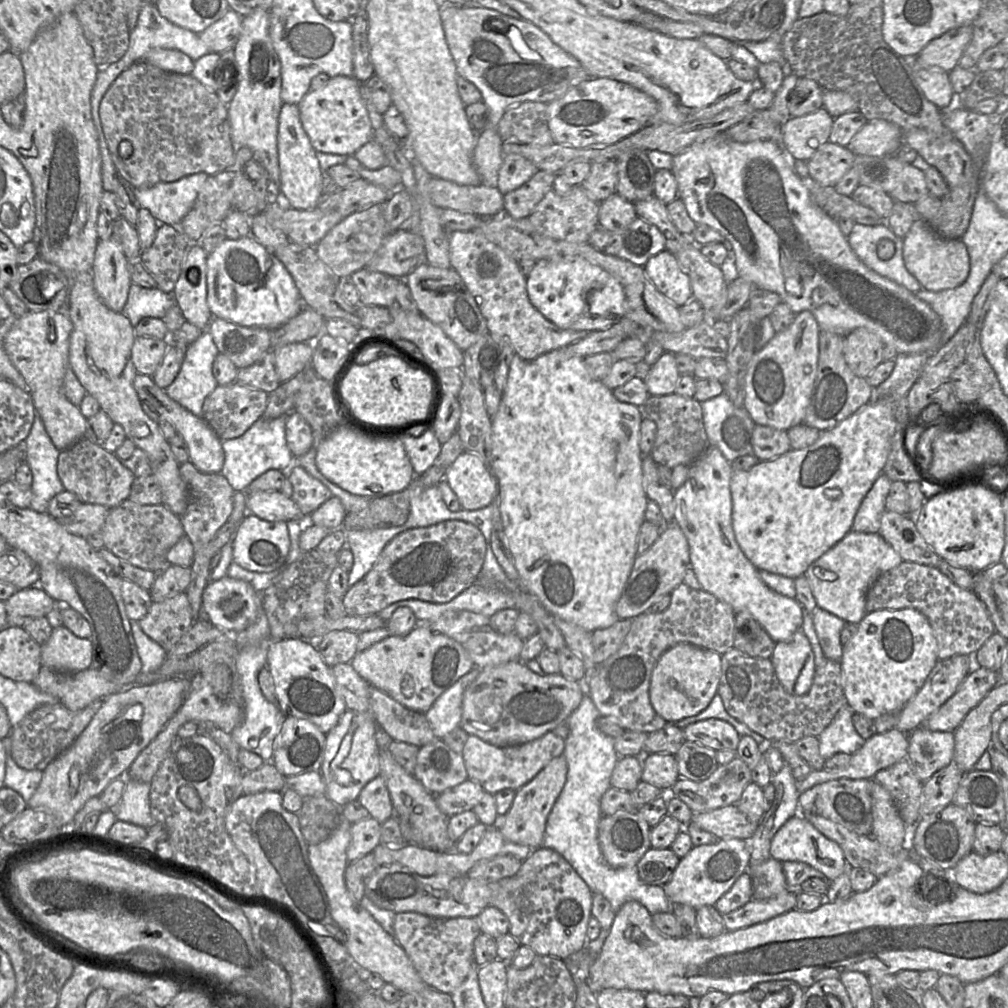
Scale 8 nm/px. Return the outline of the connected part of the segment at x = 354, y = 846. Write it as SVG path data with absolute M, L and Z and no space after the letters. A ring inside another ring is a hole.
M371 816L351 825L351 839L347 848L349 862L371 853L381 843L381 824Z

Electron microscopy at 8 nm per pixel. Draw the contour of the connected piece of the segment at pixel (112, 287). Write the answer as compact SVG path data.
M115 237L99 240L93 262L94 289L104 305L122 312L132 284L128 260Z

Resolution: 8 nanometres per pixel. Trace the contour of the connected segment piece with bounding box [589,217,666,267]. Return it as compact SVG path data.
M637 217L628 227L608 231L598 226L589 243L597 250L643 267L654 255L665 250L665 238L659 229Z

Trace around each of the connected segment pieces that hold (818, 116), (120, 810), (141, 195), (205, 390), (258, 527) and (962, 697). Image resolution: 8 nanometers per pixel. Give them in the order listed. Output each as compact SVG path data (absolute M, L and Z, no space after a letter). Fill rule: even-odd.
M821 107L814 112L800 116L790 117L781 127L781 146L792 161L808 161L820 145L829 140L834 118Z
M126 778L123 795L113 810L118 821L131 823L148 829L155 820L150 812L150 783Z
M199 172L174 182L160 182L145 189L134 188L134 194L139 206L148 209L159 224L178 227L193 207L208 176Z
M206 330L188 346L181 369L165 391L167 395L189 410L196 416L202 415L204 400L214 391L218 383L213 375L213 362L219 354L218 349L213 341L212 334Z
M247 514L239 523L233 539L233 562L251 572L268 573L279 568L290 550L287 522L268 522Z
M974 667L955 694L921 726L931 731L954 733L967 714L998 684L998 672Z

